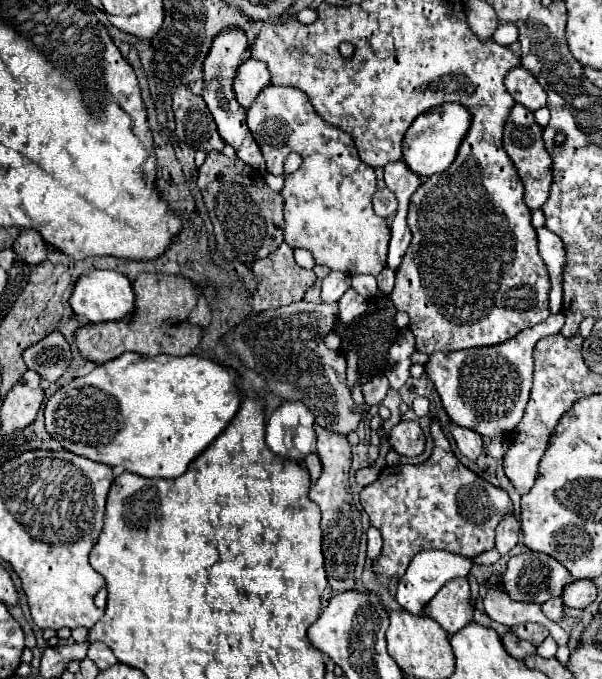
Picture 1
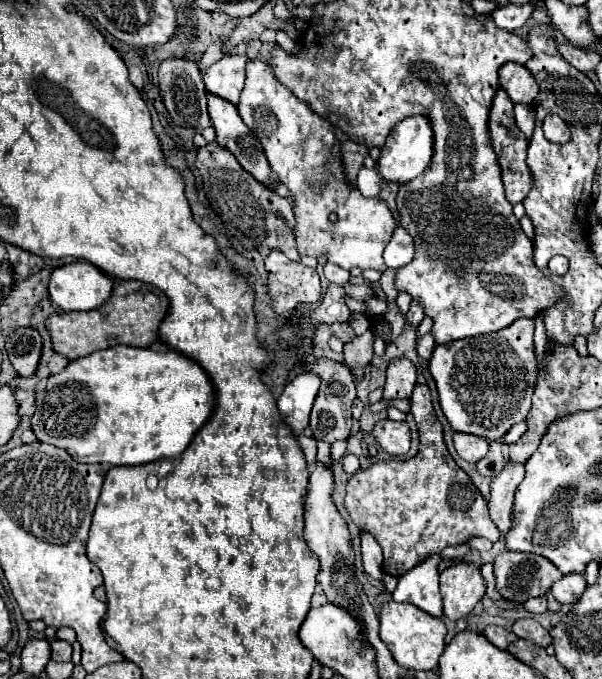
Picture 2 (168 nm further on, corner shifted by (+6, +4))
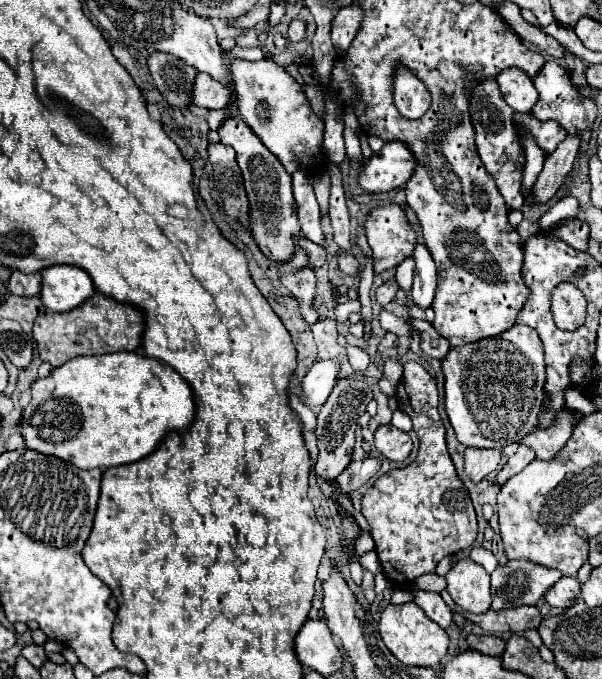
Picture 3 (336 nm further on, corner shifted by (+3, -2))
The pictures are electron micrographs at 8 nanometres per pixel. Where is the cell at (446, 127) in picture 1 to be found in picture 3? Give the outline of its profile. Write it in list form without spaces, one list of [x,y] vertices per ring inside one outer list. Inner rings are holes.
[[[393,140],[387,142],[379,154],[373,154],[373,158],[361,166],[359,184],[367,192],[391,192],[397,188],[403,188],[413,172],[417,168],[417,160],[413,158],[413,152],[405,142]]]

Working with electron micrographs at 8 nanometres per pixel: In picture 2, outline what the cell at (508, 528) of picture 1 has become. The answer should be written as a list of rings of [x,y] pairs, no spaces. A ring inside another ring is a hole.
[[[506,462],[502,472],[492,478],[488,510],[502,534],[506,534],[510,530],[514,490],[522,482],[522,478],[524,478],[524,464],[516,464],[516,462]]]

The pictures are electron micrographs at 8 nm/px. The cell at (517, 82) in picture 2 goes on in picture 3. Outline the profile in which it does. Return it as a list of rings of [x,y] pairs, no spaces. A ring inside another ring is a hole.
[[[507,68],[497,76],[499,90],[505,102],[515,112],[531,112],[539,100],[539,92],[533,86],[531,78],[521,68]]]

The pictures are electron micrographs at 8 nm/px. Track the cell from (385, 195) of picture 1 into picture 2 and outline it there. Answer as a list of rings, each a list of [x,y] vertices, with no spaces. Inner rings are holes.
[[[366,166],[360,168],[360,172],[358,172],[358,190],[364,196],[380,196],[380,184],[382,184],[382,178],[374,168],[366,168]]]

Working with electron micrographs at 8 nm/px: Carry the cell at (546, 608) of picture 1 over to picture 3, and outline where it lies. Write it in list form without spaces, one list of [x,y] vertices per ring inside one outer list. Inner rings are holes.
[[[446,589],[440,595],[452,611],[459,612],[466,619],[479,624],[485,632],[495,634],[495,636],[505,634],[505,632],[523,632],[527,628],[537,628],[543,620],[541,612],[535,606],[517,606],[517,608],[499,610],[499,612],[487,610],[483,614],[473,614],[457,608]]]

